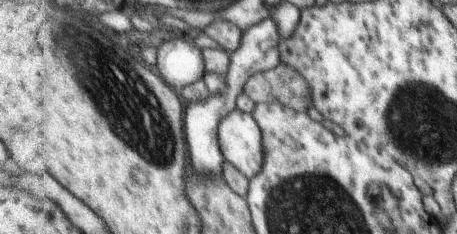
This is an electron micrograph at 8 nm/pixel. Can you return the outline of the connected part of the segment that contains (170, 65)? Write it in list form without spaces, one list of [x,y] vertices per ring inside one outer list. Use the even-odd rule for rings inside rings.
[[[177,34],[169,36],[169,40],[159,46],[155,68],[166,83],[176,90],[180,91],[203,79],[205,66],[202,50],[193,43],[183,41]]]

